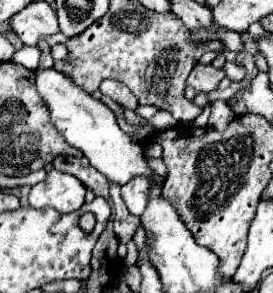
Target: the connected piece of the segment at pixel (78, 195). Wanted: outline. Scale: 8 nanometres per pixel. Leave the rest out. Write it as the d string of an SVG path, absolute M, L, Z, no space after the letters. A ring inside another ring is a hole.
M50 170L46 180L32 186L30 206L32 208L54 208L58 212L74 212L84 204L86 188L72 174Z

